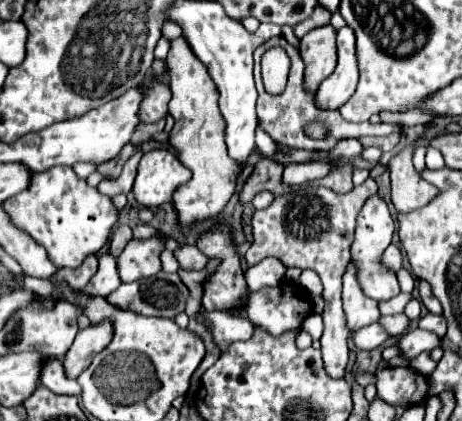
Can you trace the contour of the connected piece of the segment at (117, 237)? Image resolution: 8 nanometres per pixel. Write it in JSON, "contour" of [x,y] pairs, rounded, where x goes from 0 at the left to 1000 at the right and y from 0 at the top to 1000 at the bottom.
{"contour":[[[258,534],[258,539],[249,539],[245,563],[240,563],[240,582],[236,582],[240,606],[253,610],[253,606],[271,591],[271,582],[284,572],[284,563],[288,563],[288,553],[284,553],[284,539],[279,539],[279,534]]]}

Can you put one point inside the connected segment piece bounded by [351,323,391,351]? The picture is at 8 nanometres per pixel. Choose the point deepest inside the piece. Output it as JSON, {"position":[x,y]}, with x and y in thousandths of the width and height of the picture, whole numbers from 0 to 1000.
{"position":[807,798]}

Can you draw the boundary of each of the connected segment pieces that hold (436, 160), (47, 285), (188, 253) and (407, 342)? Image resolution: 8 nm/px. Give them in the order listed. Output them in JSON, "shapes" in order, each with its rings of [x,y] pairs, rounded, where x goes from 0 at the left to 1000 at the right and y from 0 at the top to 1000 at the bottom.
{"shapes":[[[[924,349],[924,401],[933,401],[933,406],[946,406],[946,401],[959,401],[963,397],[963,378],[959,378],[959,368],[950,363],[950,354],[942,354],[942,349]]],[[[54,658],[54,686],[71,691],[76,701],[119,701],[119,682],[115,682],[115,663],[76,663],[76,658]]],[[[392,582],[387,591],[374,596],[374,606],[379,606],[379,615],[387,620],[387,629],[392,629],[396,639],[435,644],[435,639],[444,639],[444,629],[448,629],[448,610],[435,606],[435,601],[426,596],[426,587],[418,587],[418,582]]],[[[894,781],[894,786],[881,786],[877,796],[855,800],[855,819],[868,829],[870,850],[887,860],[916,834],[937,831],[948,824],[952,805],[946,796],[929,786]]]]}

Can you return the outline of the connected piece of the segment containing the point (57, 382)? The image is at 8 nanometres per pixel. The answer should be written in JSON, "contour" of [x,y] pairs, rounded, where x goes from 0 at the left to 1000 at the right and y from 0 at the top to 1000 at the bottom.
{"contour":[[[119,848],[110,853],[110,862],[102,862],[102,872],[93,872],[93,891],[84,900],[89,900],[89,914],[110,924],[115,933],[132,933],[132,938],[171,938],[175,933],[171,910],[141,895],[136,862]]]}

